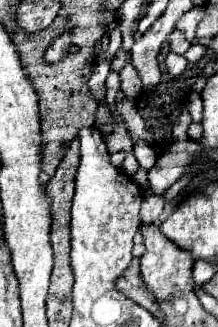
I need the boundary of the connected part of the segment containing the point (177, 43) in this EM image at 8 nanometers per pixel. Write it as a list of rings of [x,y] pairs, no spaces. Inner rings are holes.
[[[174,30],[168,40],[170,40],[170,52],[174,54],[184,54],[190,48],[190,42],[178,30]]]

